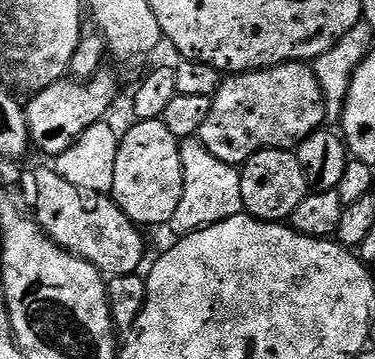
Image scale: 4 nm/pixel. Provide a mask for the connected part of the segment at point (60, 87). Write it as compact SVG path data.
M101 68L92 78L55 82L27 100L28 134L32 138L32 146L44 154L55 156L73 146L86 128L109 117L108 109L116 102L116 78L108 68Z

